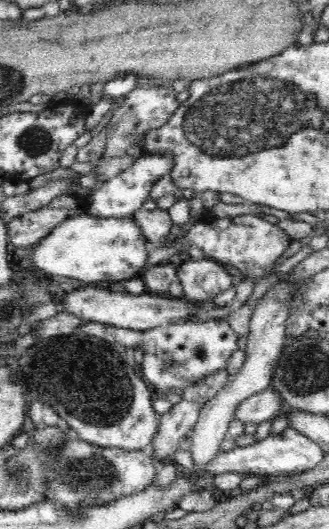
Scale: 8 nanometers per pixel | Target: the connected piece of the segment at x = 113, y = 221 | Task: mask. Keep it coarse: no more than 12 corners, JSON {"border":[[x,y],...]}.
{"border":[[83,211],[30,258],[49,275],[107,286],[141,276],[136,216]]}

